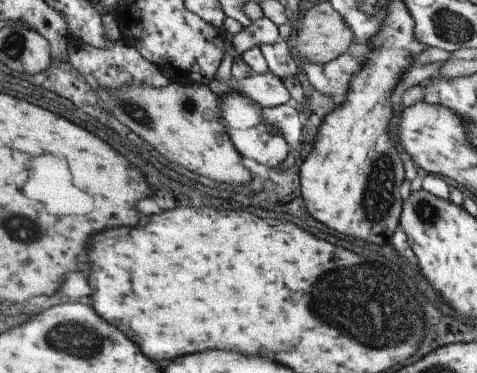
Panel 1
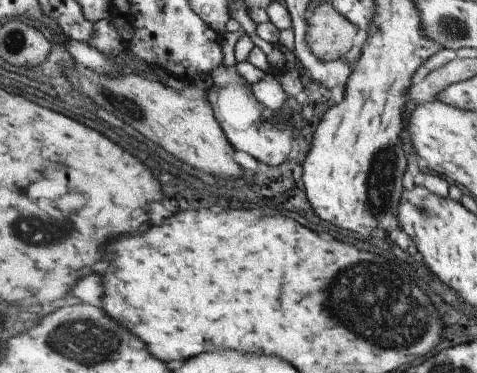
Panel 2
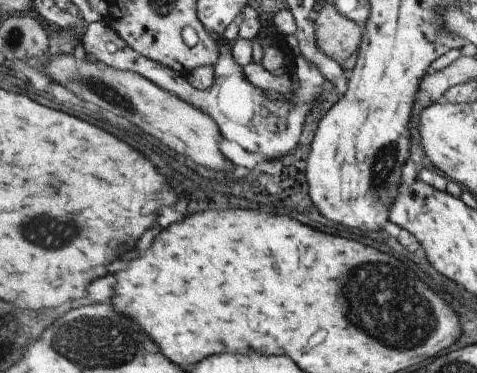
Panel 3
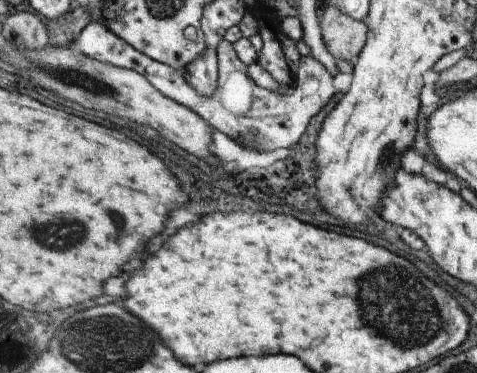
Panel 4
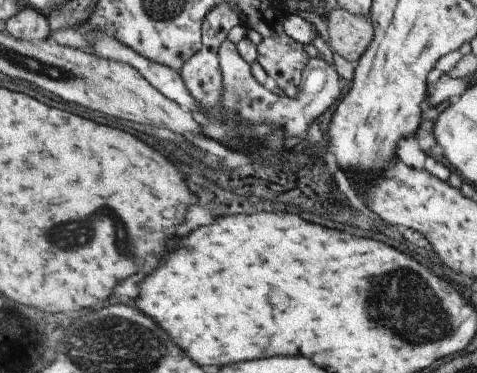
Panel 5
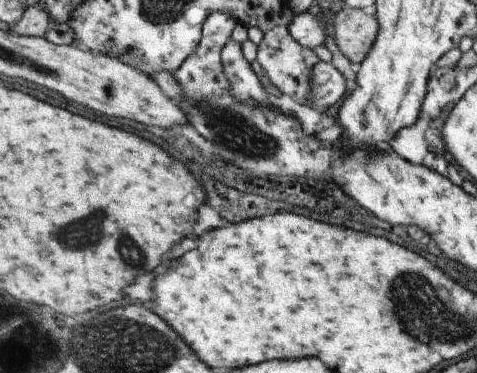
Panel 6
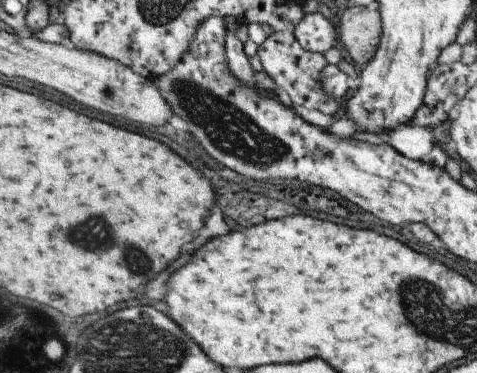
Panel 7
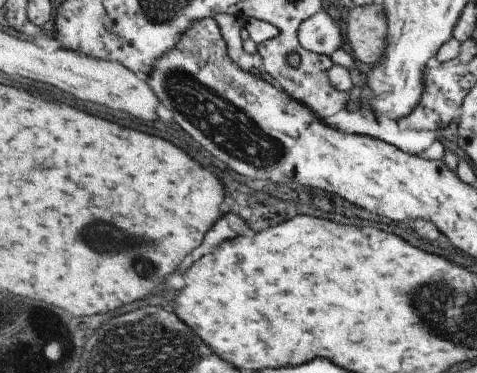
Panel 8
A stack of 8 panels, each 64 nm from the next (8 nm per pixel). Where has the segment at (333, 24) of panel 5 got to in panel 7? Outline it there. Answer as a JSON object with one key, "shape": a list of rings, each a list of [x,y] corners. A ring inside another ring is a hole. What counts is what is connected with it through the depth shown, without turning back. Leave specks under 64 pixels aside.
{"shape":[[[373,6],[347,8],[339,22],[339,40],[351,64],[369,64],[381,42],[381,12]]]}

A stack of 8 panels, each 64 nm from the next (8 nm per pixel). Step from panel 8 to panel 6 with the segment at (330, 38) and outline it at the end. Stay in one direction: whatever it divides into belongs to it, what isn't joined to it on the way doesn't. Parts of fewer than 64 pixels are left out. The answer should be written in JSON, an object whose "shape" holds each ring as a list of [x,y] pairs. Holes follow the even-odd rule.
{"shape":[[[307,10],[299,16],[295,16],[291,20],[291,24],[287,26],[289,34],[293,36],[295,42],[299,42],[303,48],[307,50],[315,50],[319,46],[325,46],[325,22],[321,20],[321,16],[315,10]]]}

